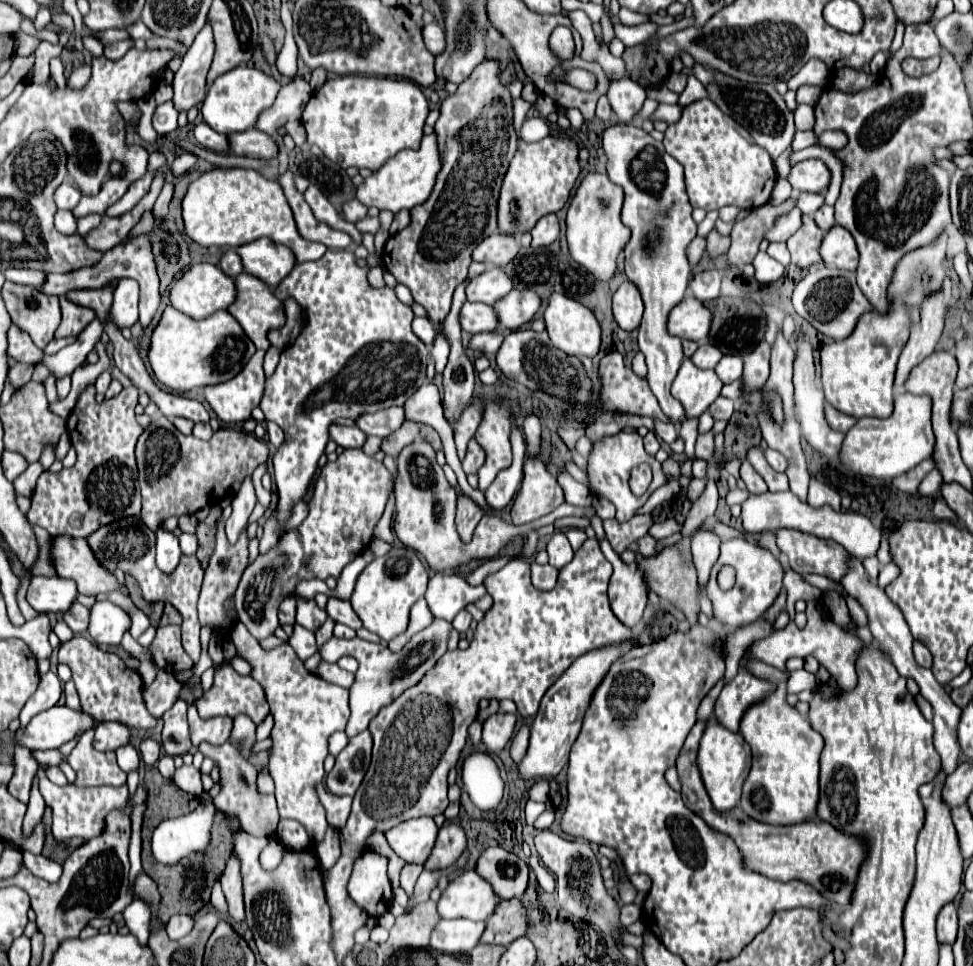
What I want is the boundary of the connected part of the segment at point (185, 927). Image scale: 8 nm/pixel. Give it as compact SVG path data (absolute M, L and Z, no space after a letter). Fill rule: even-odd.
M174 915L174 917L170 917L170 921L168 921L168 925L166 925L166 933L168 933L170 939L180 939L180 937L184 937L184 935L190 933L192 925L194 925L192 917Z

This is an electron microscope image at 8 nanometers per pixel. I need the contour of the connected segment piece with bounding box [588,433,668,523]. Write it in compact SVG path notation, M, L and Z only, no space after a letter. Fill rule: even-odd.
M618 433L614 437L602 439L600 443L594 443L594 451L592 451L590 459L588 459L588 477L590 477L592 487L598 491L598 495L606 497L608 501L612 501L616 505L616 509L618 509L616 519L620 523L630 521L636 515L636 511L644 505L644 501L648 501L648 497L658 487L666 485L666 481L668 481L666 475L664 475L664 471L662 471L662 465L654 457L648 457L646 455L644 445L642 445L642 437L638 433ZM642 461L648 461L650 463L650 467L654 471L654 479L650 483L650 489L642 497L636 497L632 493L632 489L630 489L630 471L632 471L632 467L640 465Z

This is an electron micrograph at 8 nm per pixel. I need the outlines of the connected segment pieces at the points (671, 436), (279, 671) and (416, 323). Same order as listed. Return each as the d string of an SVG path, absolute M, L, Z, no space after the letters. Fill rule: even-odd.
M654 421L654 425L656 425L656 435L658 435L658 439L662 439L664 443L674 443L674 439L676 439L676 435L678 435L678 431L676 431L676 427L674 425L668 425L668 423L662 423L662 421Z
M240 621L234 625L230 637L236 645L238 655L252 663L252 677L264 687L266 699L270 703L270 713L274 715L270 773L276 783L276 802L280 817L298 818L310 833L312 849L316 849L328 829L326 809L318 801L316 784L322 782L326 775L324 761L329 754L328 737L346 727L350 715L348 689L332 685L322 677L306 671L294 649L290 649L288 645L264 651Z
M414 317L412 321L412 329L416 333L416 337L420 341L424 341L426 347L432 347L432 341L434 341L434 335L436 335L436 327L432 321L424 319L424 317Z

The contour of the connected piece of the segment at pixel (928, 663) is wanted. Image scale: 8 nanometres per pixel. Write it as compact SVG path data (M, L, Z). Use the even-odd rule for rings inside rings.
M914 641L914 657L916 657L916 663L930 669L932 667L932 653L920 643L920 641Z

